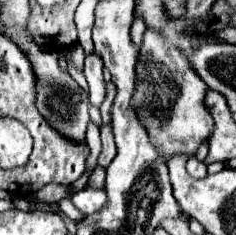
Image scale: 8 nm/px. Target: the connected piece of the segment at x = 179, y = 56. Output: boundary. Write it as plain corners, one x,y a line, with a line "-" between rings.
150,29
146,31
144,43
140,47
136,73
138,85
132,101
148,129
148,135
152,137
152,143
158,145
166,161
174,153
194,155
198,145
208,141
214,129
214,121
204,107
204,93
208,89
206,83
202,83
202,79
190,69
190,63
182,51
178,51
170,41
162,39

